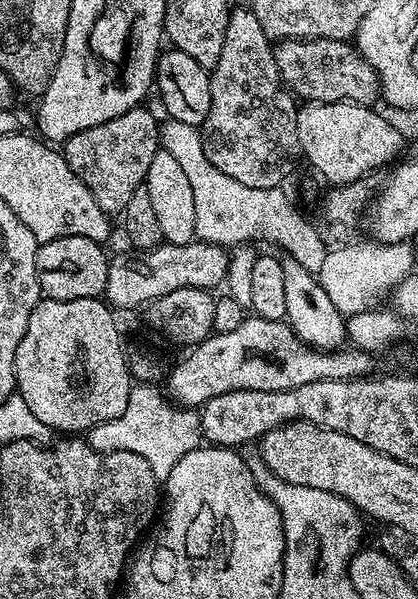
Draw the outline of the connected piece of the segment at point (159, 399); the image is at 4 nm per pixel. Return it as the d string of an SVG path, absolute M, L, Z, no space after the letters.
M137 383L129 390L127 407L119 419L111 419L107 423L99 423L88 430L89 446L104 453L111 451L131 451L135 455L143 455L147 463L151 463L151 471L155 471L155 479L164 483L171 475L175 463L183 459L191 451L202 444L201 414L193 407L178 407L171 403L164 392L157 390L153 383Z

